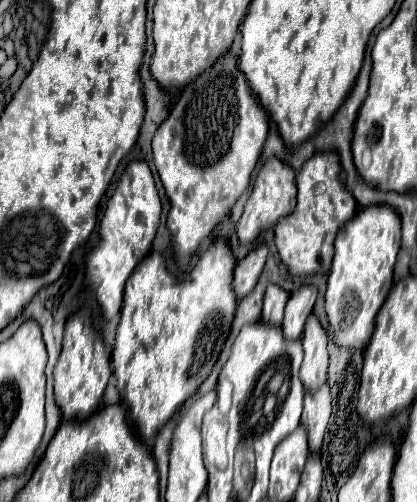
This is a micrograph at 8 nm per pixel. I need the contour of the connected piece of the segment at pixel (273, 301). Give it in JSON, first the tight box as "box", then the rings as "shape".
{"box":[261,284,289,326],"shape":[[[269,284],[267,292],[265,292],[265,300],[263,300],[261,320],[279,326],[281,320],[283,320],[283,310],[285,310],[287,300],[289,300],[289,294],[283,288],[279,288],[275,284]]]}

